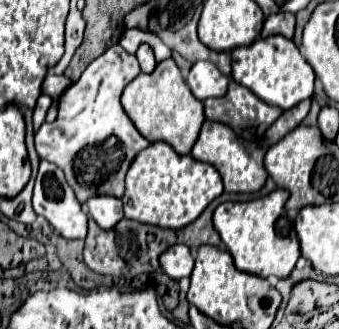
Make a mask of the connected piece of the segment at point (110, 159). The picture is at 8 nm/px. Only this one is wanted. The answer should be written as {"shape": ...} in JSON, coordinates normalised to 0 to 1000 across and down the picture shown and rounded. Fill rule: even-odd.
{"shape":[[[330,137],[324,149],[313,149],[313,161],[301,161],[301,173],[277,179],[242,222],[242,234],[212,252],[183,295],[171,301],[171,362],[159,374],[130,374],[112,398],[106,398],[106,459],[124,483],[171,502],[189,526],[195,544],[206,550],[206,568],[218,574],[224,599],[236,617],[254,617],[260,599],[271,593],[336,593],[336,599],[360,599],[366,587],[366,538],[372,520],[383,508],[383,495],[395,489],[395,477],[431,453],[442,435],[407,404],[407,392],[395,386],[395,374],[383,368],[383,356],[372,350],[354,295],[366,264],[395,246],[395,234],[407,234],[413,198],[401,167],[372,161],[354,137]]]}

